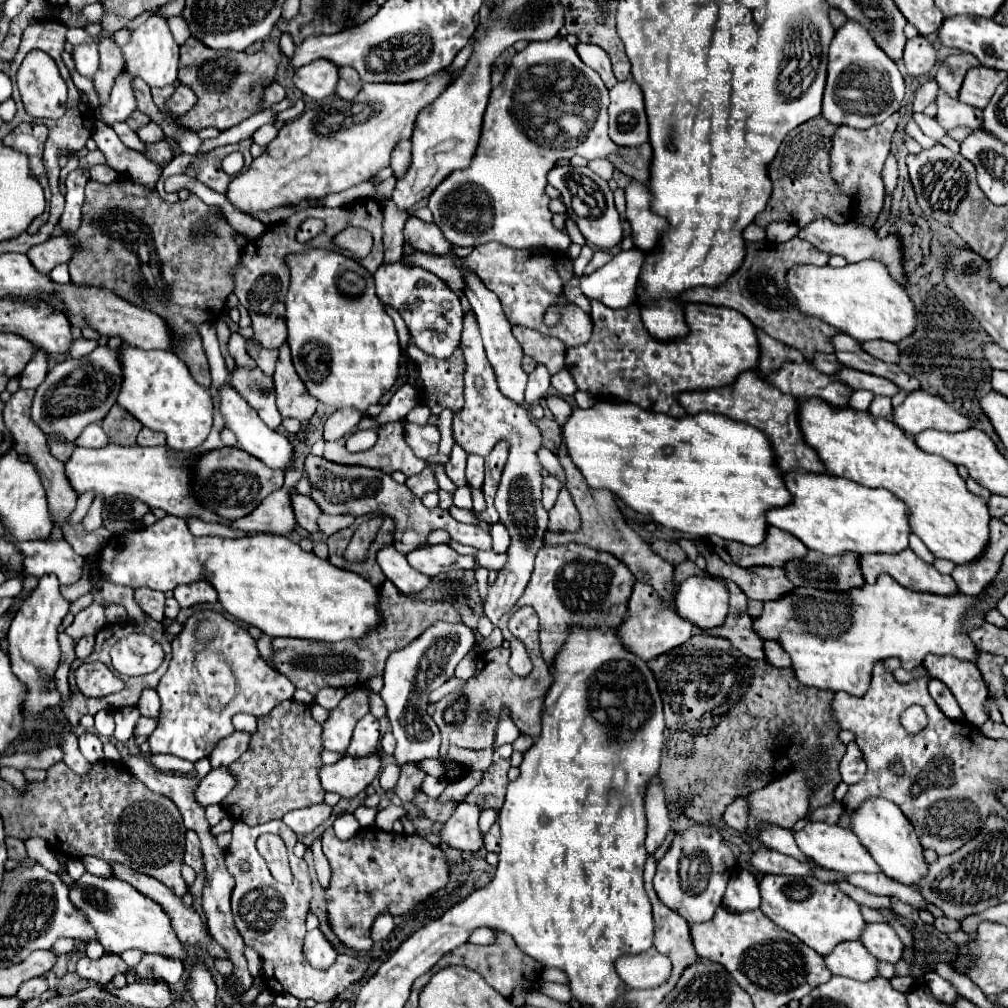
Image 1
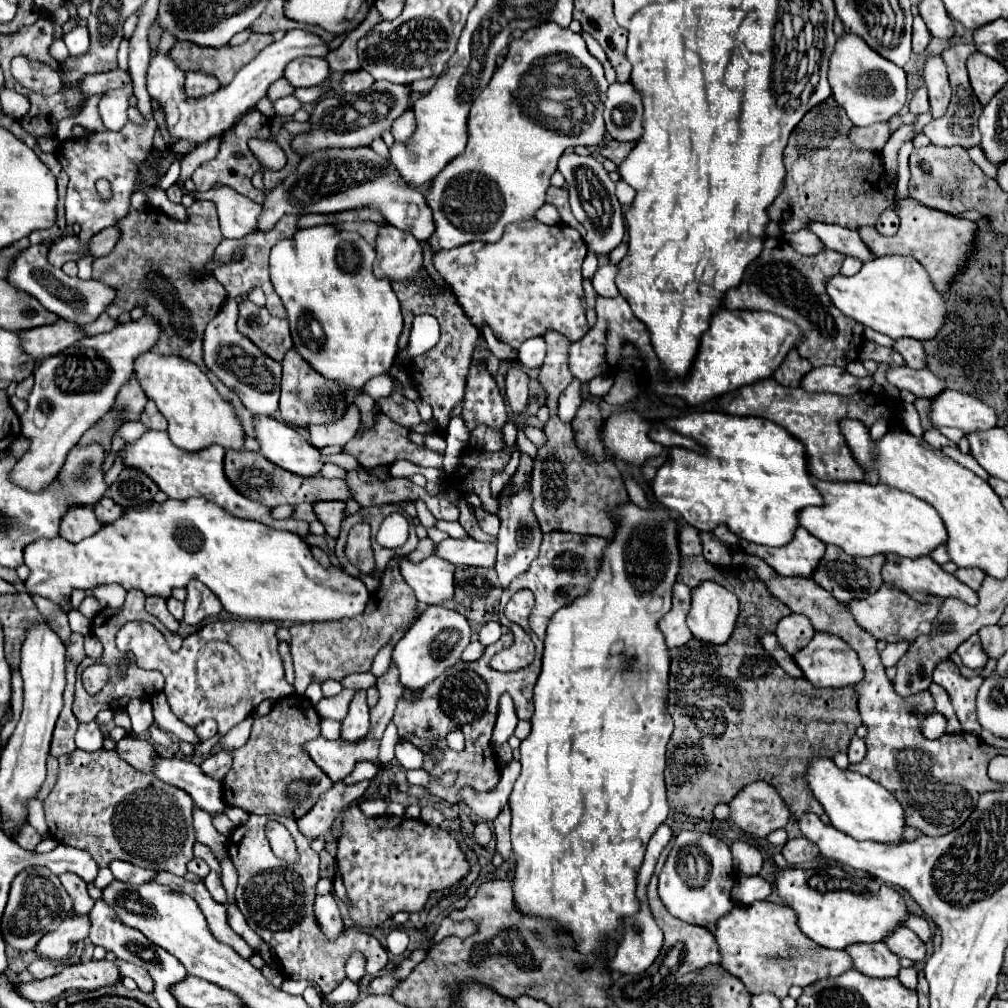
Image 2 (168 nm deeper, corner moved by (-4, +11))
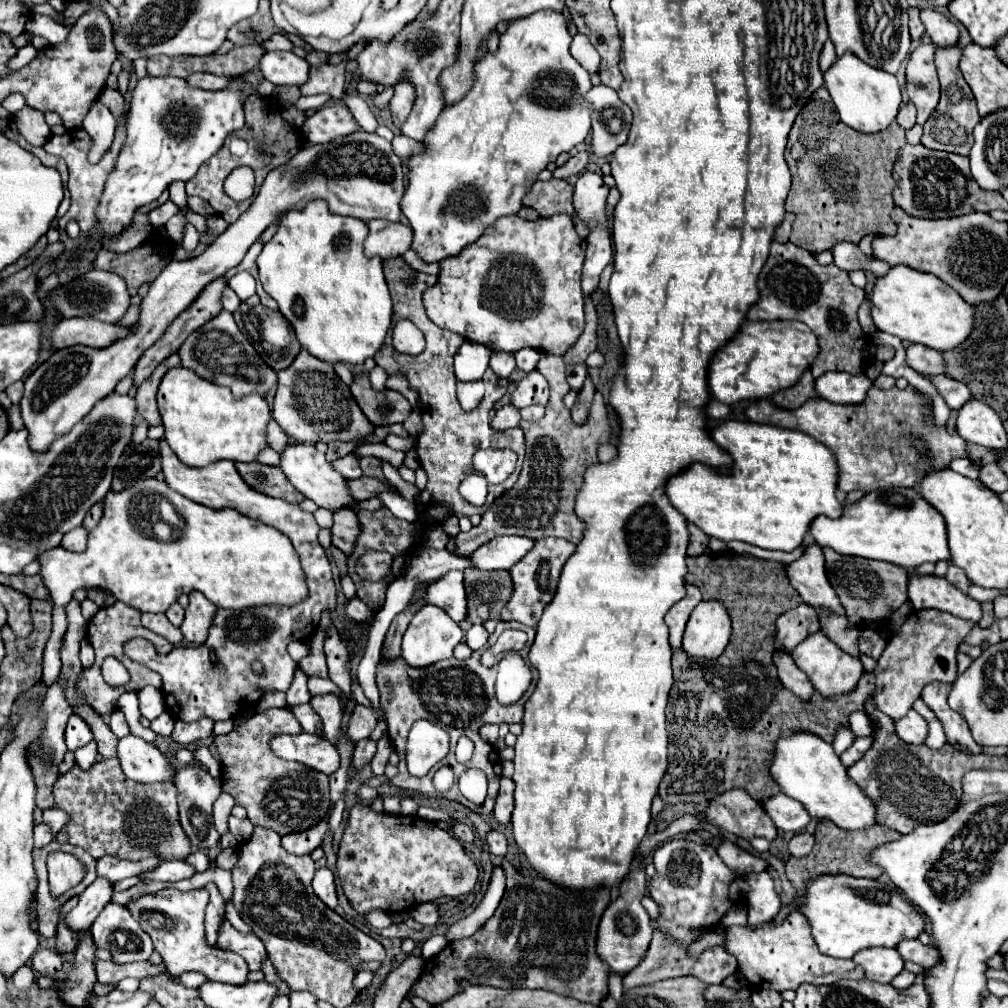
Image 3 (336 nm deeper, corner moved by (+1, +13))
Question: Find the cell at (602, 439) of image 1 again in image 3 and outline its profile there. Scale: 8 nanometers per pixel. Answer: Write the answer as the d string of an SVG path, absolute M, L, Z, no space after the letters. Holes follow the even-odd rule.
M724 420L722 424L718 424L716 428L712 428L712 438L716 440L716 444L720 444L722 448L726 448L732 458L734 458L734 474L732 476L724 476L720 474L718 470L714 468L706 468L704 464L692 464L688 470L680 472L678 476L670 478L668 480L668 498L672 502L672 506L676 510L680 510L688 522L696 524L700 530L704 530L708 536L712 538L718 538L718 540L724 540L724 542L732 542L732 540L738 540L738 542L746 542L746 544L752 544L752 546L760 546L760 548L766 548L766 550L780 550L780 552L792 552L794 548L798 548L802 542L804 542L804 536L812 524L812 520L820 514L828 516L828 518L838 518L842 514L842 502L836 498L836 456L832 456L832 452L828 452L828 448L824 448L824 444L812 440L812 436L806 436L802 432L792 432L792 430L784 430L784 428L776 428L776 426L766 426L766 424L752 424L752 422L738 422L738 420Z

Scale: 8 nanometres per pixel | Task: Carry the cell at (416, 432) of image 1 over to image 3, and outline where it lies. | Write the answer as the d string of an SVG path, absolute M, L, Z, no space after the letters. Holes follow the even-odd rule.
M356 374L350 390L360 410L374 426L392 426L398 422L402 424L412 412L410 402L400 392L394 392L388 388L382 392L376 392L370 386L368 374Z

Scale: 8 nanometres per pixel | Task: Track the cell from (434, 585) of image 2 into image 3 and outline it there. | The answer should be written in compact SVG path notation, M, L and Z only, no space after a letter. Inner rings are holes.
M450 570L448 574L444 574L440 580L428 586L426 600L442 608L454 622L462 622L468 614L464 574L460 570Z

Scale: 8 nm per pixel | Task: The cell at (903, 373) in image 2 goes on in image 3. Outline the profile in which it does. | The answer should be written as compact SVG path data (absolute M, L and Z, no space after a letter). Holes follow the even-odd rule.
M932 376L932 382L936 384L938 392L944 396L946 404L954 410L962 408L968 400L972 400L972 392L968 386L960 384L958 380L952 380L948 376Z

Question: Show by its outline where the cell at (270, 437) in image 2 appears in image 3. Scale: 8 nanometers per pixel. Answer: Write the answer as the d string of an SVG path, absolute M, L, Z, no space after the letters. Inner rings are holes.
M288 444L286 450L282 452L282 464L280 464L282 472L286 474L286 478L310 500L314 500L320 508L328 508L330 512L334 512L336 508L352 508L358 510L358 500L352 498L352 494L348 492L348 480L336 472L330 462L324 458L322 452L318 452L314 446L310 444Z

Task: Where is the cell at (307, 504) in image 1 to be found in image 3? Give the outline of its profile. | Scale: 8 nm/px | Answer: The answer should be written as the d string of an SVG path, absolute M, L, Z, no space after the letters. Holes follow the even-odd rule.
M342 508L334 512L334 526L332 526L332 544L340 548L346 556L354 552L356 540L360 536L360 522L356 512L350 508Z

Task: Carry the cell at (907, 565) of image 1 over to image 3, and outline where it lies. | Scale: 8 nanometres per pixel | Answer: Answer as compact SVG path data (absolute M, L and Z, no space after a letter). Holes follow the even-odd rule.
M910 576L908 596L916 610L936 608L940 612L948 612L970 622L978 622L982 618L980 602L972 600L958 588L952 588L952 584L948 584L948 580L944 578Z

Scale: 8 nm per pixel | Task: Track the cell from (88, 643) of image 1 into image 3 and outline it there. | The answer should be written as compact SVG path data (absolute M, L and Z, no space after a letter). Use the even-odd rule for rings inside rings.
M84 638L84 644L80 648L80 660L82 660L84 668L90 668L94 664L94 648L88 644L86 638Z

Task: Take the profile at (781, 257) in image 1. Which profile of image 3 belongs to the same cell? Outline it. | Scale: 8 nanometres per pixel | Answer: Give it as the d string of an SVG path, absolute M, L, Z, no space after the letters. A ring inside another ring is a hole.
M772 242L770 258L758 278L760 300L748 312L748 320L798 320L804 322L820 340L820 368L812 368L812 376L818 378L826 372L864 374L866 362L862 352L870 346L864 342L864 332L858 324L858 308L864 300L864 290L856 288L848 272L838 266L820 266L818 260L792 242Z

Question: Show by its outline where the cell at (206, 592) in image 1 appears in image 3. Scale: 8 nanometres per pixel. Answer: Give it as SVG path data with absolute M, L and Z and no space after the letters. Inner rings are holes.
M192 592L190 606L186 608L186 618L180 626L184 640L192 644L204 644L214 614L216 614L216 606L210 600L206 600L200 592Z

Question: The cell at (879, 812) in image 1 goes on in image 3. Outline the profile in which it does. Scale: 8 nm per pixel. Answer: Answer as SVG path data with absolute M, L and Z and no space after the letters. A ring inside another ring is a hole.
M800 730L776 742L770 776L780 786L780 792L802 802L812 818L828 818L844 830L862 830L876 824L876 808L868 796L864 796L852 778L848 778L846 768L836 756L834 748L812 732L808 734Z

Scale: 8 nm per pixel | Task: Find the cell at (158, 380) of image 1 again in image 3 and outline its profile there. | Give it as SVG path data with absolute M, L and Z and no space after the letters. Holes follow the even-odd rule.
M174 368L170 370L160 388L158 388L158 410L162 414L162 424L166 428L166 442L174 450L174 454L192 468L208 466L216 460L232 460L232 462L254 462L258 454L268 446L266 442L266 426L270 422L270 408L264 396L252 394L236 400L230 388L212 384L208 380L198 378L188 368Z

